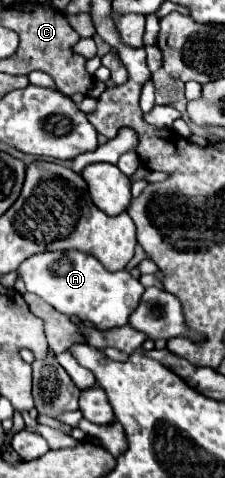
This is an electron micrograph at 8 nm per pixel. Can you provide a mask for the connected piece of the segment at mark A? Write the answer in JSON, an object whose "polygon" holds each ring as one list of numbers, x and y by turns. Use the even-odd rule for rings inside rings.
{"polygon":[[79,250,35,254,27,258,17,272,23,278,27,292,41,296,61,314,93,322,93,326,99,330,125,326,145,292,145,286,127,270,109,272,95,256,83,254]]}

